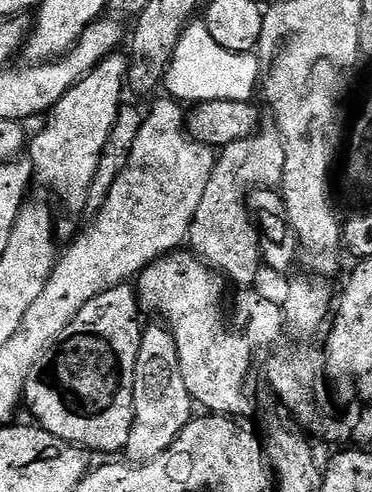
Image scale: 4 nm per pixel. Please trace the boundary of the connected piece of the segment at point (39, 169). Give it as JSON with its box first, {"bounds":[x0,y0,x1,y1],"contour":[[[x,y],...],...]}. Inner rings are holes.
{"bounds":[29,54,129,211],"contour":[[[119,54],[108,55],[85,78],[77,81],[77,85],[73,85],[73,89],[69,89],[69,93],[51,108],[46,116],[47,124],[33,135],[29,143],[29,158],[37,183],[39,181],[43,187],[56,187],[63,194],[64,205],[71,211],[87,207],[87,196],[101,153],[124,102],[123,83],[125,87],[129,59],[126,54]]]}

